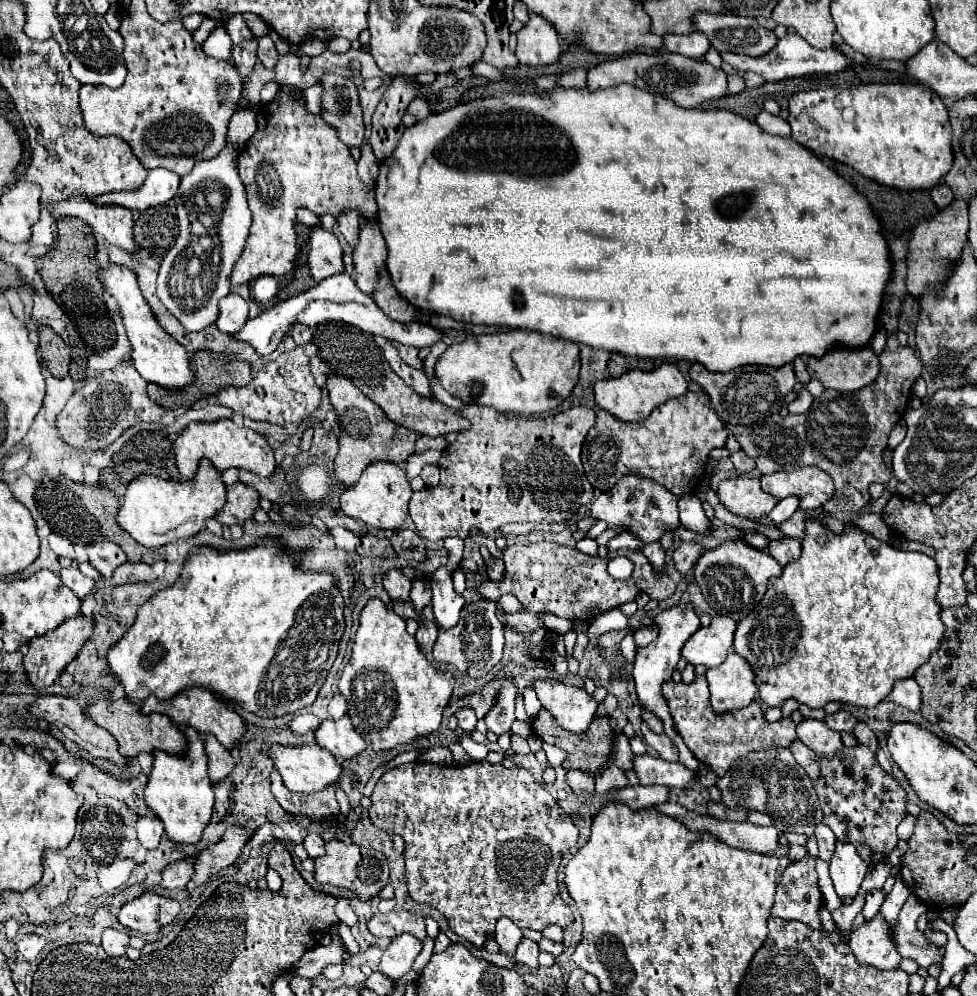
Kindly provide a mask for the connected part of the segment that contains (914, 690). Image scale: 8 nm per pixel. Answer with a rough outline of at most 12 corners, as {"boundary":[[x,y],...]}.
{"boundary":[[912,677],[894,683],[888,701],[918,711],[922,691]]}

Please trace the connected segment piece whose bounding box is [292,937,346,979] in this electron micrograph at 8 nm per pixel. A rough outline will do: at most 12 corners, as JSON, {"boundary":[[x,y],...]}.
{"boundary":[[342,939],[314,947],[298,959],[292,973],[314,979],[330,963],[344,963]]}

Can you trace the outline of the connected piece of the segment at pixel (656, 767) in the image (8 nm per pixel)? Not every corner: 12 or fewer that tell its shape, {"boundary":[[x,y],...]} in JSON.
{"boundary":[[634,757],[640,785],[688,787],[696,773],[660,757]]}

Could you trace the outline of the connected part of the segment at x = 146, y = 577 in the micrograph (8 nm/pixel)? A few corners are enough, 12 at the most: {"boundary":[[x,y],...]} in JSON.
{"boundary":[[124,563],[110,577],[110,585],[154,581],[146,563]]}

